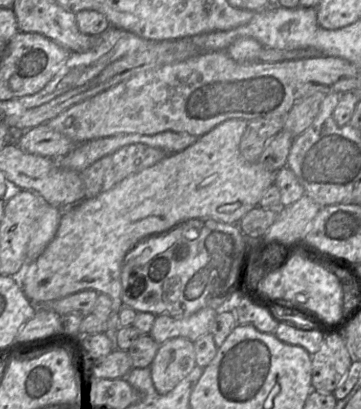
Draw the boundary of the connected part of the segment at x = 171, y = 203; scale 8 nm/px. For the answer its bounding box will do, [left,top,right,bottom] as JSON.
[17,118,276,349]

